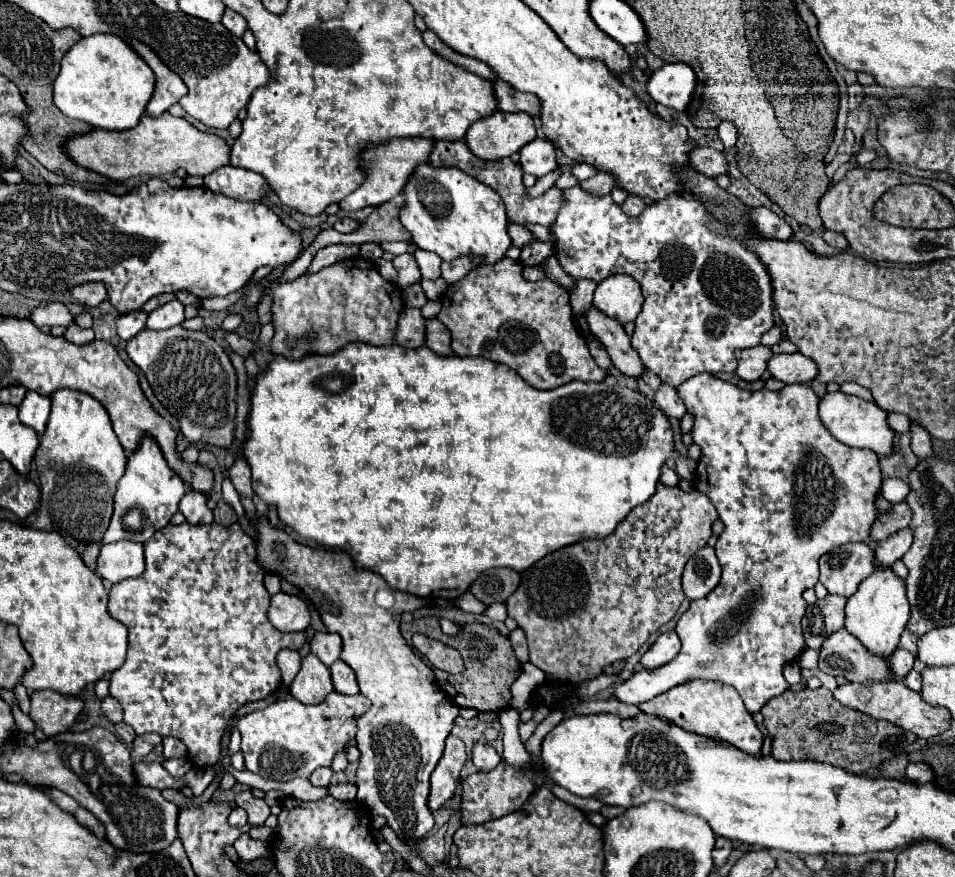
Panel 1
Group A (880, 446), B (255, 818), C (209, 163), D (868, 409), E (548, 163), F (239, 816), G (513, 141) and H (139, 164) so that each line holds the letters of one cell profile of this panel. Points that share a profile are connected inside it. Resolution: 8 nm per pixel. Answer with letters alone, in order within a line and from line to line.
A D
B
C H
E
F
G

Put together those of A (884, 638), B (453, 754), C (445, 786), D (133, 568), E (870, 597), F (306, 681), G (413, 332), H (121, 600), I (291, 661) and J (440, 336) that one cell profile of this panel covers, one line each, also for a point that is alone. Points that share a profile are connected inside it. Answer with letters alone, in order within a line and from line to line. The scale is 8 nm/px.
A E
B C
D
F
G
H
I
J

